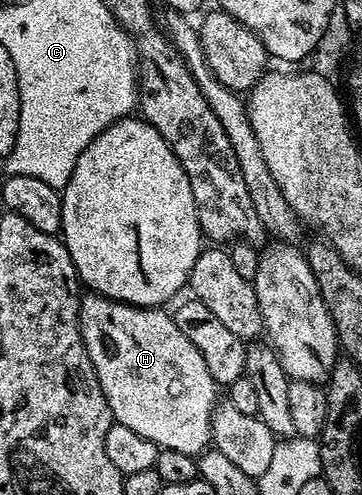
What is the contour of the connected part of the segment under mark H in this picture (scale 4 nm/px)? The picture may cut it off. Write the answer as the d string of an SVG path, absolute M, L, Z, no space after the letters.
M87 294L79 302L79 329L83 345L89 354L89 362L93 362L93 370L97 374L99 385L111 407L112 417L118 423L129 426L129 430L137 430L137 434L141 434L141 438L149 438L153 443L159 445L160 449L168 448L169 450L181 451L183 454L195 458L208 451L211 444L211 414L217 407L217 399L215 400L217 385L209 374L209 370L205 366L205 358L201 358L197 346L193 346L193 342L189 342L189 338L185 338L185 334L179 329L179 323L176 322L174 315L170 311L168 313L163 311L167 310L135 308L132 304L122 304L104 296Z

